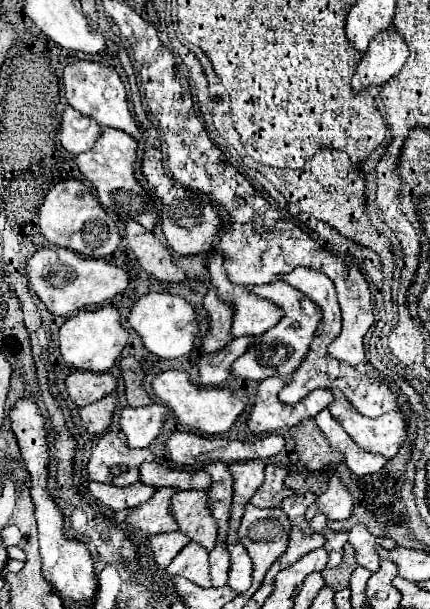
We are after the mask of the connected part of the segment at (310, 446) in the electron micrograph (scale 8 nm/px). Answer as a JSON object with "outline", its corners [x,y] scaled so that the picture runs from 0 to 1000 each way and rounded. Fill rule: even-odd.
{"outline":[[[707,686],[707,693],[684,703],[688,706],[670,709],[660,719],[684,722],[684,742],[716,772],[749,772],[763,762],[800,759],[800,749],[763,732],[749,706],[730,696],[730,686]]]}

